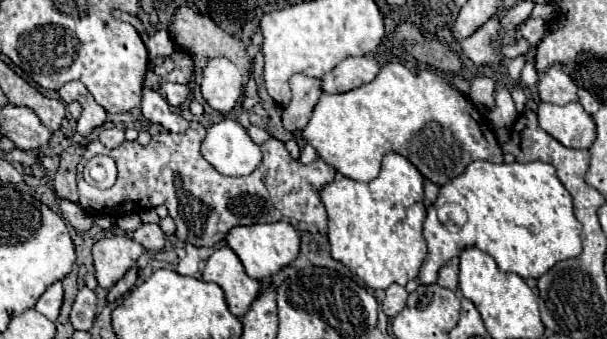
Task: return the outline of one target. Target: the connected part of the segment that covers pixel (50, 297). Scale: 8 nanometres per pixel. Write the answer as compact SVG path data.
M53 283L47 287L47 291L39 297L35 309L39 313L43 313L47 319L55 321L59 317L59 309L61 309L61 303L63 303L63 287L61 283Z

